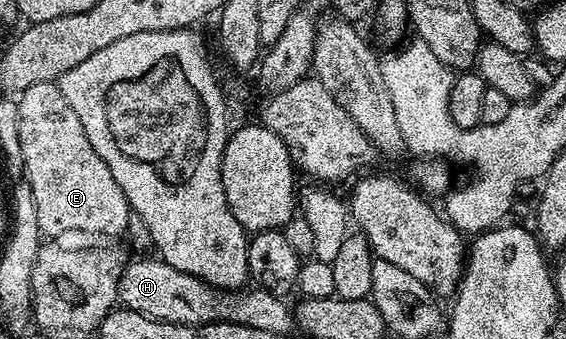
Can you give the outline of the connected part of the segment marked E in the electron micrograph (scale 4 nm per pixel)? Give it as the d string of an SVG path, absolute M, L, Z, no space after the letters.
M57 82L32 84L32 88L21 91L17 103L24 182L31 188L41 233L48 236L66 234L69 230L83 230L86 234L125 235L131 211L128 200L120 184L116 184L116 176L112 176L108 164L104 164L104 160L96 156L96 148L88 144L84 124L80 124L80 116L76 116L72 108L68 108L68 100L64 100Z

